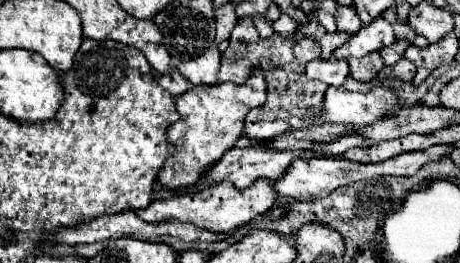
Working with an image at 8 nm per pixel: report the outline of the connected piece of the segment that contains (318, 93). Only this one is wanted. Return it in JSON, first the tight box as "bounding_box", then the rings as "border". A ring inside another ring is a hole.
{"bounding_box":[217,18,327,138],"border":[[[241,18],[231,32],[229,47],[222,53],[221,70],[217,76],[217,83],[233,82],[242,84],[250,75],[250,66],[257,66],[265,72],[267,80],[267,102],[247,114],[245,120],[245,136],[247,138],[271,138],[279,136],[289,128],[301,128],[303,116],[307,108],[317,108],[323,102],[323,94],[327,90],[325,82],[315,82],[305,76],[305,64],[309,60],[319,58],[321,49],[315,38],[305,36],[301,40],[293,40],[293,36],[279,36],[273,34],[271,38],[261,38],[253,24],[253,18]]]}

